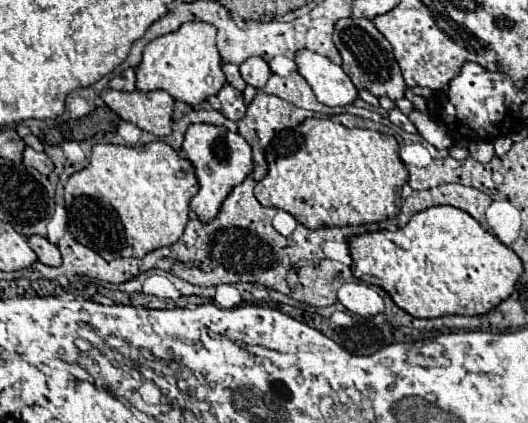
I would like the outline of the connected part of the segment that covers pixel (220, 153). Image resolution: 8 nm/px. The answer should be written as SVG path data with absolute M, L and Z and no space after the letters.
M191 124L181 144L181 154L195 166L195 176L199 182L199 192L191 198L191 210L201 222L211 222L229 192L253 170L251 146L237 132L227 132L225 128L211 124Z

